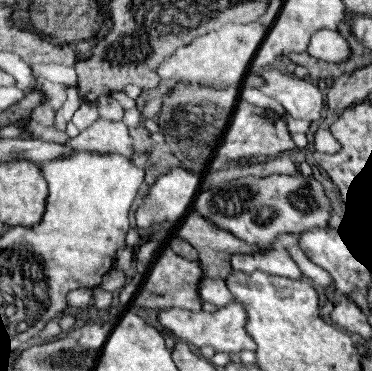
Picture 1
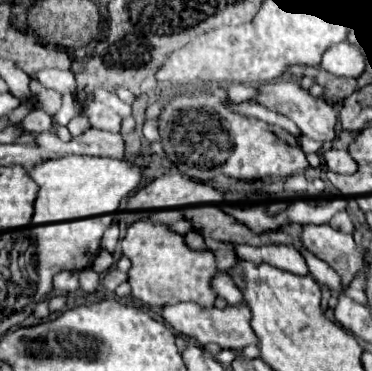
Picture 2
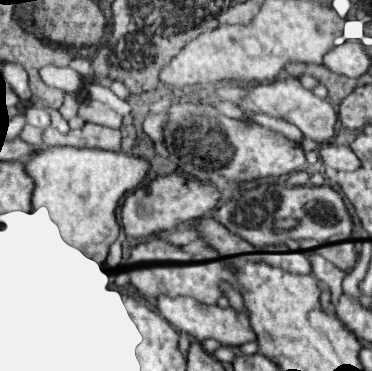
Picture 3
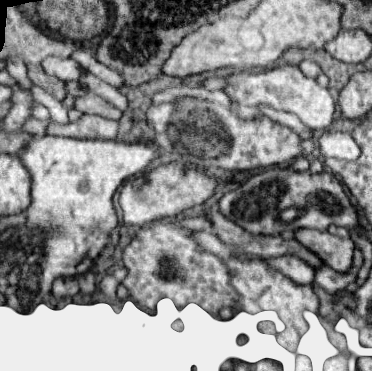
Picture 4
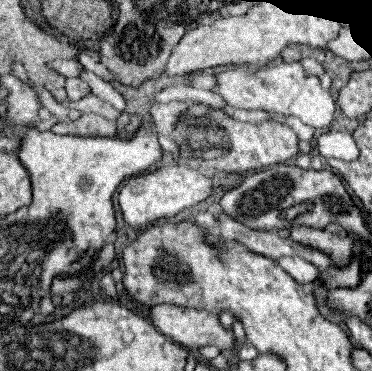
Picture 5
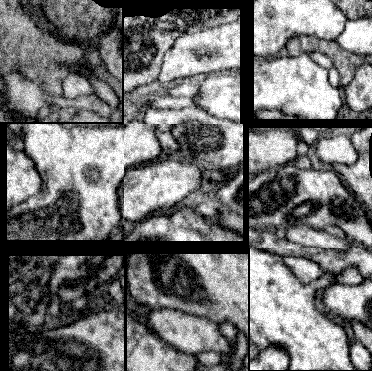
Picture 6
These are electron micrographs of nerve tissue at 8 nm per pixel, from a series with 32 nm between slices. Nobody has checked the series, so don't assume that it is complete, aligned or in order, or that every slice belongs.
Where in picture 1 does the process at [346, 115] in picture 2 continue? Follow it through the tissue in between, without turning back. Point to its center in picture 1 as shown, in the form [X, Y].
[347, 90]

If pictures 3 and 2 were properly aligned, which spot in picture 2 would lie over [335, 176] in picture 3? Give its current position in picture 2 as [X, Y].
[335, 179]

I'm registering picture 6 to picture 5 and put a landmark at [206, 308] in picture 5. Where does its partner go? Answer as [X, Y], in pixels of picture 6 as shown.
[209, 314]

